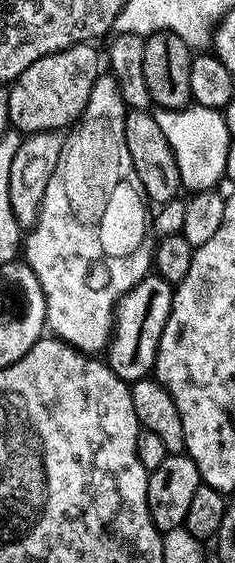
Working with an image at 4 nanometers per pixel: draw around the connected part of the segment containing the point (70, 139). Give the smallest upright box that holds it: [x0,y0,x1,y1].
[23,73,155,353]

